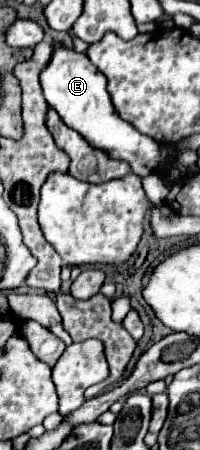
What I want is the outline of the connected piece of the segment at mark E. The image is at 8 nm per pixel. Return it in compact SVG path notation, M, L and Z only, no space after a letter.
M52 41L52 45L54 53L50 57L50 63L40 71L40 85L44 99L58 111L62 121L68 127L76 129L90 145L96 145L96 149L106 151L114 159L128 161L132 171L140 177L166 167L174 157L174 149L166 155L160 153L158 141L138 133L138 129L118 117L106 91L106 77L98 69L94 69L94 65L90 65L90 59L84 53L72 51L58 41Z

